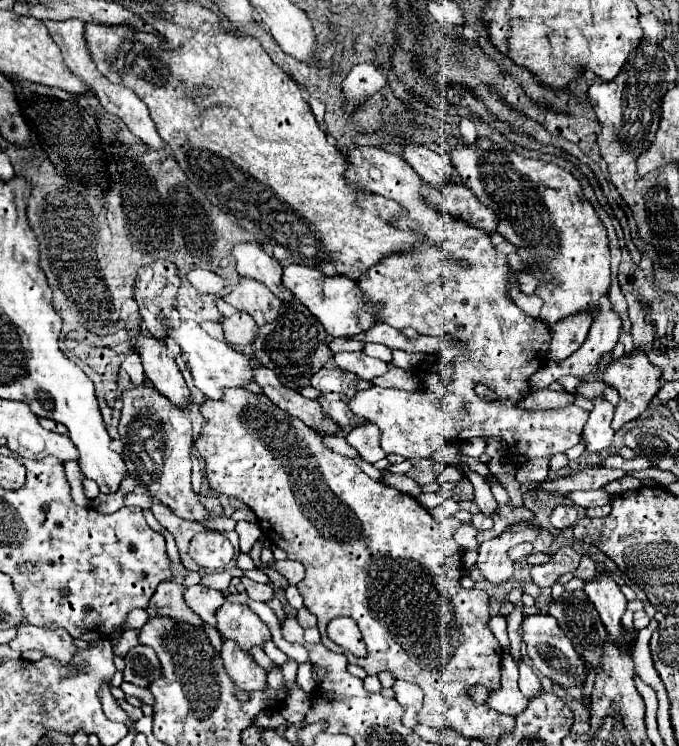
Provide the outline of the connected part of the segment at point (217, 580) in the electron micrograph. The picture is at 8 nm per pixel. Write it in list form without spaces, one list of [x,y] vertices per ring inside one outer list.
[[[232,568],[232,570],[224,570],[224,572],[212,572],[212,574],[204,574],[202,576],[202,586],[206,588],[214,588],[214,590],[226,590],[232,582],[232,578],[242,578],[242,570]]]

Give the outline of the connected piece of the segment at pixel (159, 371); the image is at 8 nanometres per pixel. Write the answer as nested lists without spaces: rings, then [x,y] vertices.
[[[140,332],[136,338],[136,348],[142,358],[146,378],[152,382],[152,386],[174,406],[186,410],[190,404],[190,390],[176,362],[168,358],[166,346],[160,340]]]

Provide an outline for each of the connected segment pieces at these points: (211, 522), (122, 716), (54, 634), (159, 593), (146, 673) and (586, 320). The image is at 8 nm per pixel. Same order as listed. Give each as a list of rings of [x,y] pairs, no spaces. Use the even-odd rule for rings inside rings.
[[[208,516],[208,520],[206,520],[202,526],[210,528],[210,530],[214,528],[214,530],[220,530],[220,532],[224,532],[224,530],[234,530],[236,522],[234,522],[232,518],[214,518],[214,516]]]
[[[104,682],[104,686],[100,688],[100,702],[104,708],[104,714],[114,720],[114,722],[124,722],[126,726],[130,726],[130,730],[134,730],[134,722],[128,718],[128,714],[116,704],[114,696],[110,694],[110,682]]]
[[[22,624],[18,626],[18,636],[10,642],[12,650],[26,652],[26,650],[40,650],[44,656],[60,662],[60,666],[70,666],[72,658],[76,656],[76,646],[72,636],[58,628],[58,630],[48,630],[32,624]]]
[[[172,564],[172,574],[174,574],[174,580],[170,582],[162,582],[156,590],[156,594],[150,598],[150,606],[148,606],[148,614],[150,616],[170,616],[178,622],[184,622],[184,624],[194,624],[196,628],[202,628],[202,620],[198,614],[194,614],[186,600],[184,600],[184,586],[182,586],[182,580],[184,580],[184,574],[186,574],[186,568],[180,566],[180,564]]]
[[[136,646],[132,648],[126,658],[124,668],[124,682],[132,682],[140,688],[148,688],[154,678],[160,678],[160,660],[156,658],[156,652],[148,646]]]
[[[582,312],[582,314],[576,314],[576,316],[570,316],[566,320],[556,322],[550,328],[552,344],[550,344],[548,356],[554,360],[564,360],[564,358],[572,356],[586,340],[590,324],[592,324],[590,312]]]

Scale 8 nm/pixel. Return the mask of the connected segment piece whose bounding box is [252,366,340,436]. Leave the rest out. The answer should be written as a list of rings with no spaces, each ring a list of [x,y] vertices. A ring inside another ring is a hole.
[[[252,366],[252,374],[254,374],[254,382],[258,386],[262,386],[266,396],[278,408],[300,418],[306,426],[310,426],[312,430],[316,430],[320,434],[336,436],[340,432],[340,426],[336,426],[336,422],[332,422],[332,418],[324,418],[324,412],[322,412],[322,406],[318,400],[308,400],[302,394],[284,388],[280,384],[280,380],[276,378],[276,374],[264,366]]]

